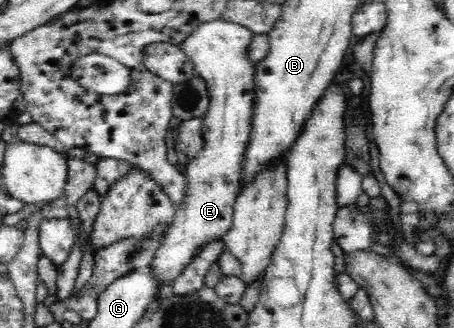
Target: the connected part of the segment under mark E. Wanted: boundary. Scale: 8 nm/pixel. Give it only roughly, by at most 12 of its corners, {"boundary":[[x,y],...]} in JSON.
{"boundary":[[220,17],[180,43],[206,82],[204,147],[185,165],[149,309],[241,193],[254,117],[247,27]]}

